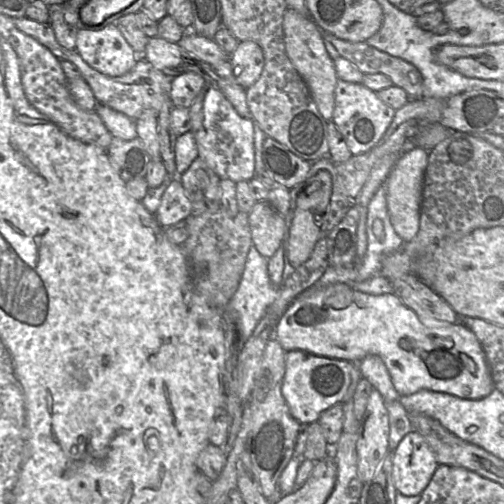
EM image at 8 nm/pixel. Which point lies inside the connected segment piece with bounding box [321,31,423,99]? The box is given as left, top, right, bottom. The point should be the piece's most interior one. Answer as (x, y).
(369, 60)

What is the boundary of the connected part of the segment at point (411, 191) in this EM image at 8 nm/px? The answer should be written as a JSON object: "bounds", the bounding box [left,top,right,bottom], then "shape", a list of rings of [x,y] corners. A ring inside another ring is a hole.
{"bounds":[386,147,429,243],"shape":[[[419,147],[401,154],[386,180],[386,199],[390,221],[405,243],[413,240],[419,231],[423,182],[428,157],[429,152]]]}

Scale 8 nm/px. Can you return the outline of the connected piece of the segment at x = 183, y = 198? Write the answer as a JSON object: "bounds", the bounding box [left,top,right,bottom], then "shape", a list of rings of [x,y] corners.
{"bounds":[156,178,193,227],"shape":[[[170,178],[156,212],[156,219],[163,227],[176,224],[193,214],[191,202],[178,178]]]}

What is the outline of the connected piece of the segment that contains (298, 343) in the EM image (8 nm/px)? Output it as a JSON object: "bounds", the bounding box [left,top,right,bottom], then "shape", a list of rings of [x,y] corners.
{"bounds":[274,283,495,400],"shape":[[[344,283],[326,287],[313,285],[300,293],[287,307],[276,323],[274,337],[286,352],[301,350],[352,363],[376,355],[387,367],[393,386],[400,396],[409,396],[426,389],[462,399],[478,400],[488,396],[495,388],[483,348],[469,328],[460,321],[451,324],[432,318],[418,318],[394,292],[373,295]]]}

